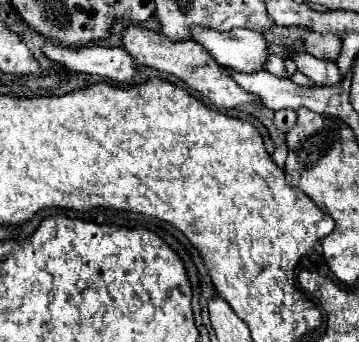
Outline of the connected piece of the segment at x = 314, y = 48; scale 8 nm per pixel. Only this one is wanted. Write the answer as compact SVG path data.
M306 31L304 39L302 39L302 45L304 45L304 49L306 49L310 55L314 55L314 57L318 57L318 59L336 61L338 55L340 55L342 37L340 37L340 35L334 35L334 33L320 35L320 33Z

